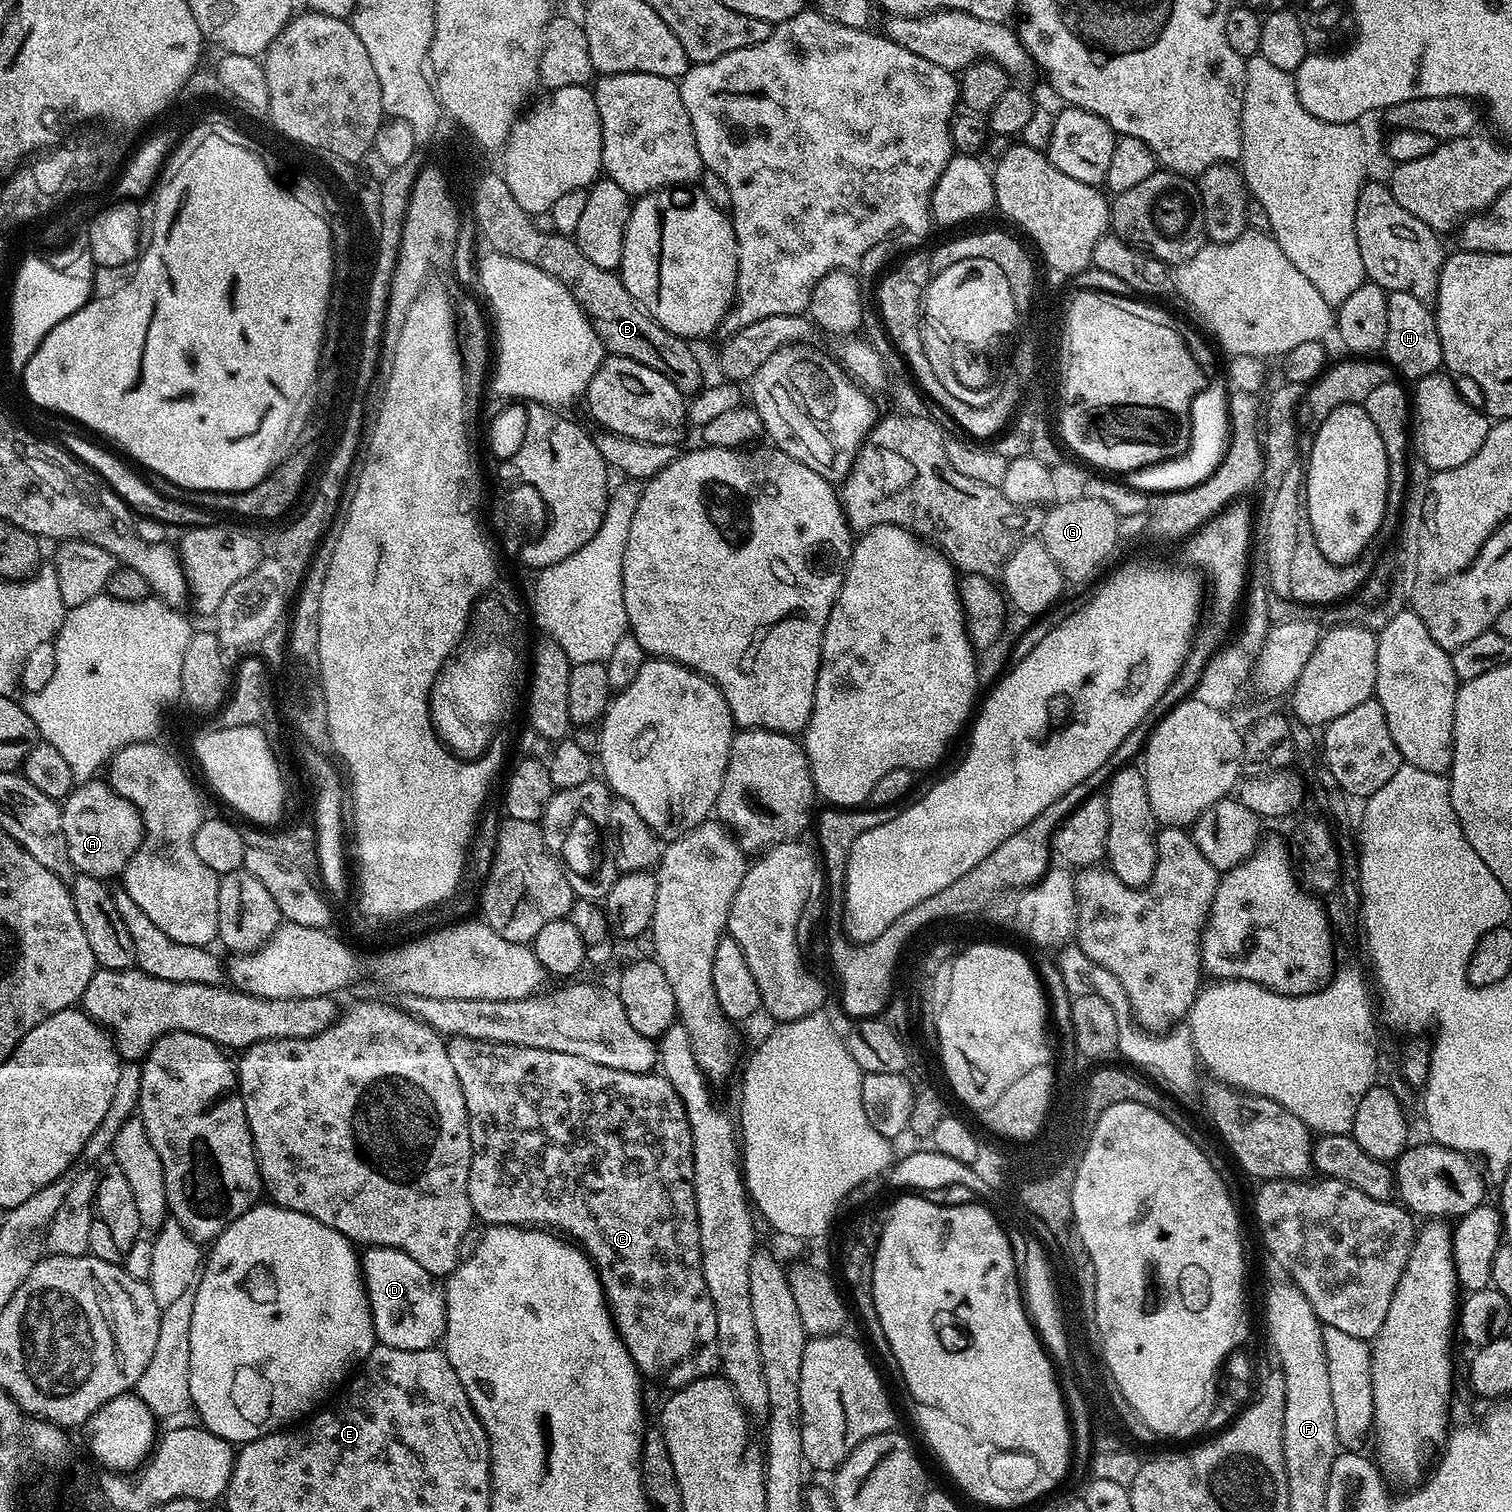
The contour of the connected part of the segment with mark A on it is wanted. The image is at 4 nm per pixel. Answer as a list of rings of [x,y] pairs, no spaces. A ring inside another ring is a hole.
[[[100,778],[76,784],[64,797],[60,813],[73,869],[105,882],[111,881],[111,876],[119,877],[123,873],[144,837],[144,823],[139,810]]]

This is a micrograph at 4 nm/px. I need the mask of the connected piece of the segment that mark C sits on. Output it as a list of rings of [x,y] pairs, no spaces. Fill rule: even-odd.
[[[454,1036],[447,1041],[450,1063],[454,1065],[454,1074],[458,1074],[458,1082],[462,1086],[462,1094],[466,1098],[466,1110],[468,1111],[468,1129],[470,1130],[470,1142],[472,1143],[472,1161],[470,1162],[470,1178],[468,1179],[468,1193],[470,1194],[470,1206],[473,1217],[477,1221],[485,1220],[485,1225],[494,1224],[519,1224],[521,1226],[543,1226],[548,1230],[559,1230],[565,1237],[578,1242],[579,1247],[588,1253],[588,1259],[596,1265],[596,1271],[600,1273],[600,1285],[604,1288],[604,1299],[610,1305],[610,1311],[616,1322],[616,1331],[620,1333],[624,1345],[628,1348],[630,1358],[635,1362],[636,1368],[640,1371],[641,1377],[653,1380],[656,1384],[665,1384],[668,1390],[684,1388],[690,1382],[694,1382],[703,1376],[711,1376],[717,1371],[720,1364],[720,1351],[716,1335],[718,1334],[718,1322],[714,1314],[714,1302],[710,1298],[710,1290],[706,1290],[706,1278],[702,1270],[702,1250],[700,1249],[700,1231],[698,1230],[698,1210],[696,1199],[692,1189],[694,1178],[694,1158],[692,1157],[692,1135],[686,1118],[686,1110],[670,1082],[663,1074],[655,1071],[644,1072],[643,1074],[630,1074],[622,1070],[614,1070],[610,1066],[598,1066],[598,1062],[586,1062],[586,1058],[578,1058],[574,1054],[558,1054],[554,1050],[538,1050],[526,1046],[514,1046],[513,1044],[499,1044],[489,1040],[475,1040],[465,1036]]]

